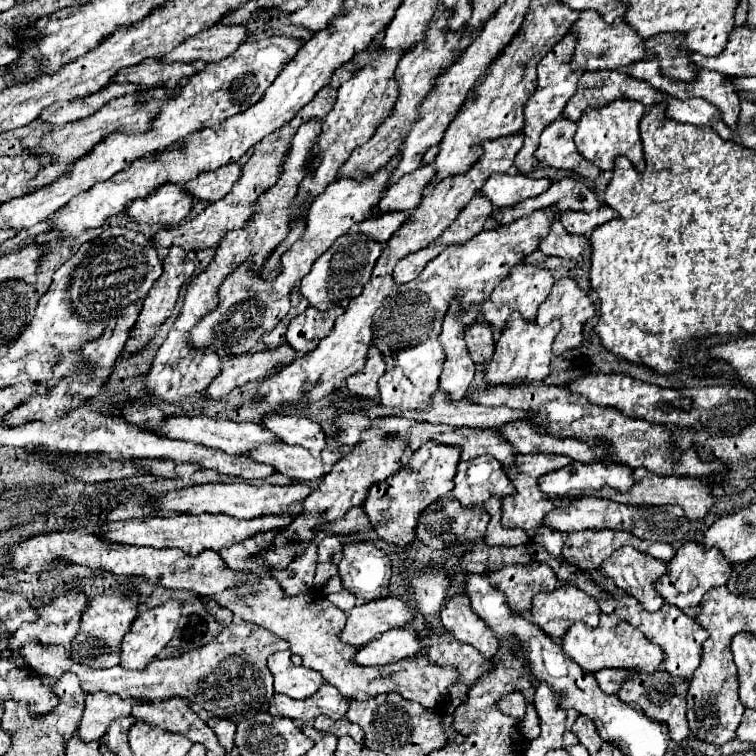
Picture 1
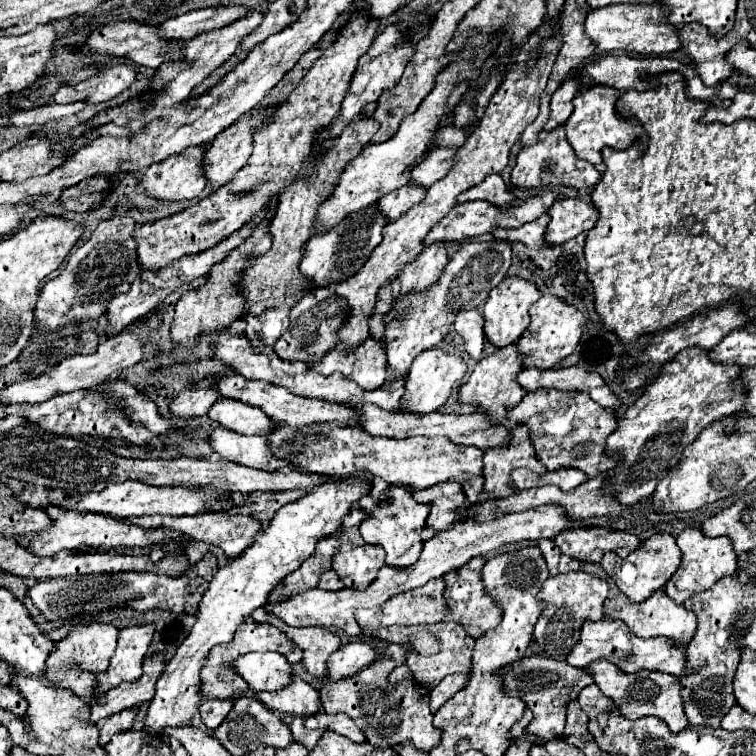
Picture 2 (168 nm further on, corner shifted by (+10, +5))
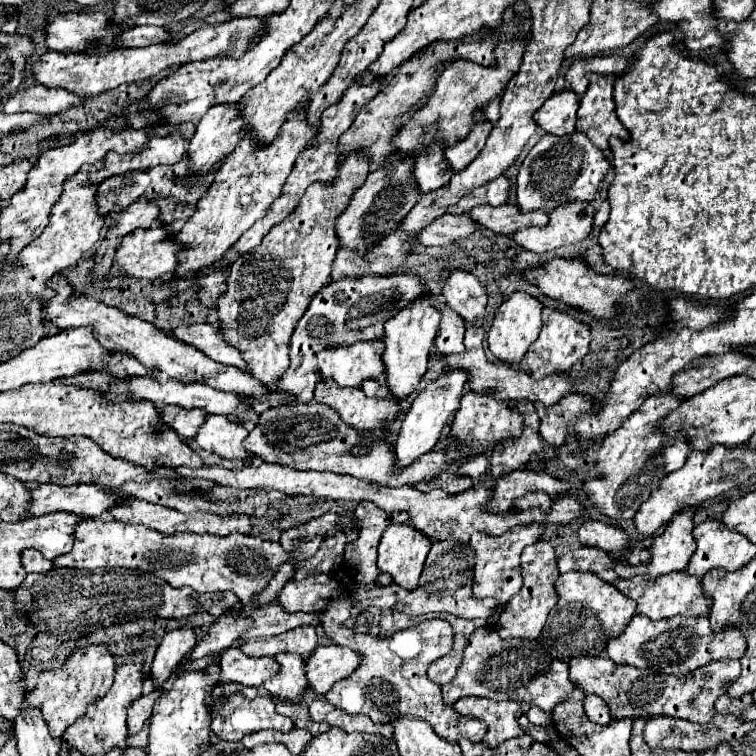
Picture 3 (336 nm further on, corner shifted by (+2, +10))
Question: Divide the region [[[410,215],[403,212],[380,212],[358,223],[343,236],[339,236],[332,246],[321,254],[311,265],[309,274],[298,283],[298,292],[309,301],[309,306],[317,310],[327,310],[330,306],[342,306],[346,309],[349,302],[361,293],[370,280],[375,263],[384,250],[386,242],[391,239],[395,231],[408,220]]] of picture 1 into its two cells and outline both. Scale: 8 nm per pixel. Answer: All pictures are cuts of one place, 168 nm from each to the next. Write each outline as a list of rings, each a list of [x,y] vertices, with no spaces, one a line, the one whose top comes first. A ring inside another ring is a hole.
[[[380,212],[369,215],[356,226],[357,231],[368,235],[369,238],[385,246],[391,239],[395,231],[401,228],[401,225],[408,220],[410,215],[403,212]]]
[[[352,228],[339,236],[332,246],[313,262],[309,274],[298,283],[298,292],[309,301],[309,306],[317,310],[327,310],[335,305],[346,309],[349,302],[367,285],[383,250],[384,246],[379,242],[357,231],[357,228]]]

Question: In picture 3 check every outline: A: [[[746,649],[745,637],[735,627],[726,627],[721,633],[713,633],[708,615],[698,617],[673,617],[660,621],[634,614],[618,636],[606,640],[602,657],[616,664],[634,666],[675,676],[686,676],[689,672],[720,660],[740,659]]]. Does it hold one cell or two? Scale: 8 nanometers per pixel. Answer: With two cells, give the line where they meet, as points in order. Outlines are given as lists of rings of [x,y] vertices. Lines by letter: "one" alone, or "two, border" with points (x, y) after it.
A: one

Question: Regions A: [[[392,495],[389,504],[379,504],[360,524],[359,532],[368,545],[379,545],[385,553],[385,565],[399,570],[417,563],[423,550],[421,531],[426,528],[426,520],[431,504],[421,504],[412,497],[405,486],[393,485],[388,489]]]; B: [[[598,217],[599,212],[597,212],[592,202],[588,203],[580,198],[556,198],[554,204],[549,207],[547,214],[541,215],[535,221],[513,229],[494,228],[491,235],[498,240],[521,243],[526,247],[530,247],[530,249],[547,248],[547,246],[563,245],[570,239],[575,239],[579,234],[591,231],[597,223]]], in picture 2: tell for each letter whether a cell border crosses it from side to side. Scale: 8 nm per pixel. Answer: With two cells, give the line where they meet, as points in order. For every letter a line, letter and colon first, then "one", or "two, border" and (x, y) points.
A: one
B: two, border (547, 213), (549, 220), (544, 230), (543, 238), (548, 245)

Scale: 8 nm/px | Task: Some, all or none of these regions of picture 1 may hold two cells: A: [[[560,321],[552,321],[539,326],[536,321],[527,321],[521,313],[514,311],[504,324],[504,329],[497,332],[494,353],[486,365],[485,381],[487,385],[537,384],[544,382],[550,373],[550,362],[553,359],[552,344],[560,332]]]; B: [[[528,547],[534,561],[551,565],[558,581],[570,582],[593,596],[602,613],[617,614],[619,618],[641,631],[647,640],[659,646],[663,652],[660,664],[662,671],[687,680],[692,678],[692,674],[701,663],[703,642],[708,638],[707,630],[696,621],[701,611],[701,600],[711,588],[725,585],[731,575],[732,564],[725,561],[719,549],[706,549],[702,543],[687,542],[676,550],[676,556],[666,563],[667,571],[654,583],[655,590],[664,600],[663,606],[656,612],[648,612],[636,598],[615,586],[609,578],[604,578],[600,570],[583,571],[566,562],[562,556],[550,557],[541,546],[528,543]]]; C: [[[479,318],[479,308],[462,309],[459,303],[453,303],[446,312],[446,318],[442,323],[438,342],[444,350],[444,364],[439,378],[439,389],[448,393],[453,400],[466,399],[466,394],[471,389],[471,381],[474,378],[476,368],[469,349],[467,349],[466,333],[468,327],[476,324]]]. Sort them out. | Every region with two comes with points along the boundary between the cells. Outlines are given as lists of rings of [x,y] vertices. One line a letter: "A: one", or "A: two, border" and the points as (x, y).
A: one
B: two, border (664, 603), (676, 605), (684, 613), (695, 619)
C: one

